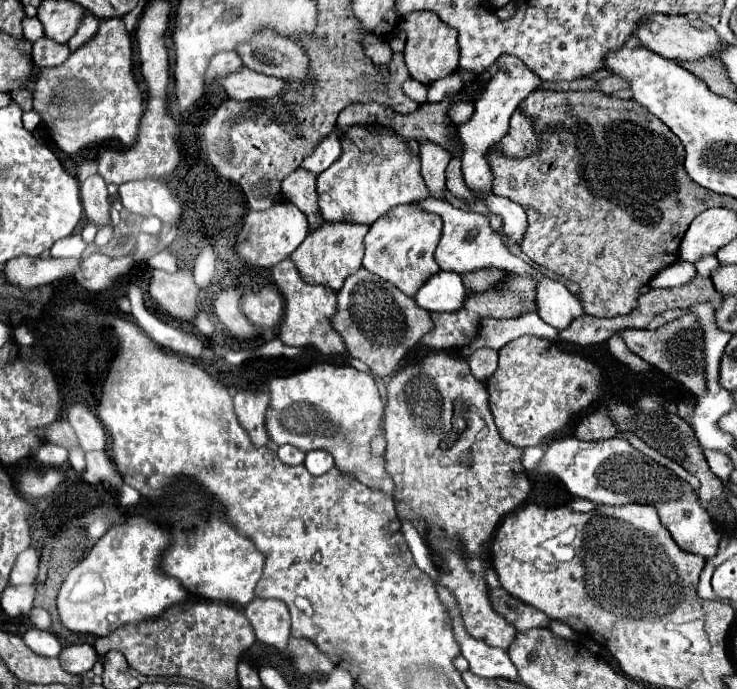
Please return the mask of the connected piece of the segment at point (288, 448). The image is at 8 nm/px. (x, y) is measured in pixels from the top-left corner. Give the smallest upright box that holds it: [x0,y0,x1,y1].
[278,445,304,465]

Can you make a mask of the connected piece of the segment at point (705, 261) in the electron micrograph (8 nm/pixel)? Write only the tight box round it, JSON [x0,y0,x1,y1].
[696,255,720,277]

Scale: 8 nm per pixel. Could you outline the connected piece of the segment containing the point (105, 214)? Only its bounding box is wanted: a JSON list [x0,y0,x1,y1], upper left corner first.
[80,175,110,225]

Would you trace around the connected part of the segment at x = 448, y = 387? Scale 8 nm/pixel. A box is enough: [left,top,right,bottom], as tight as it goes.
[384,351,531,651]

